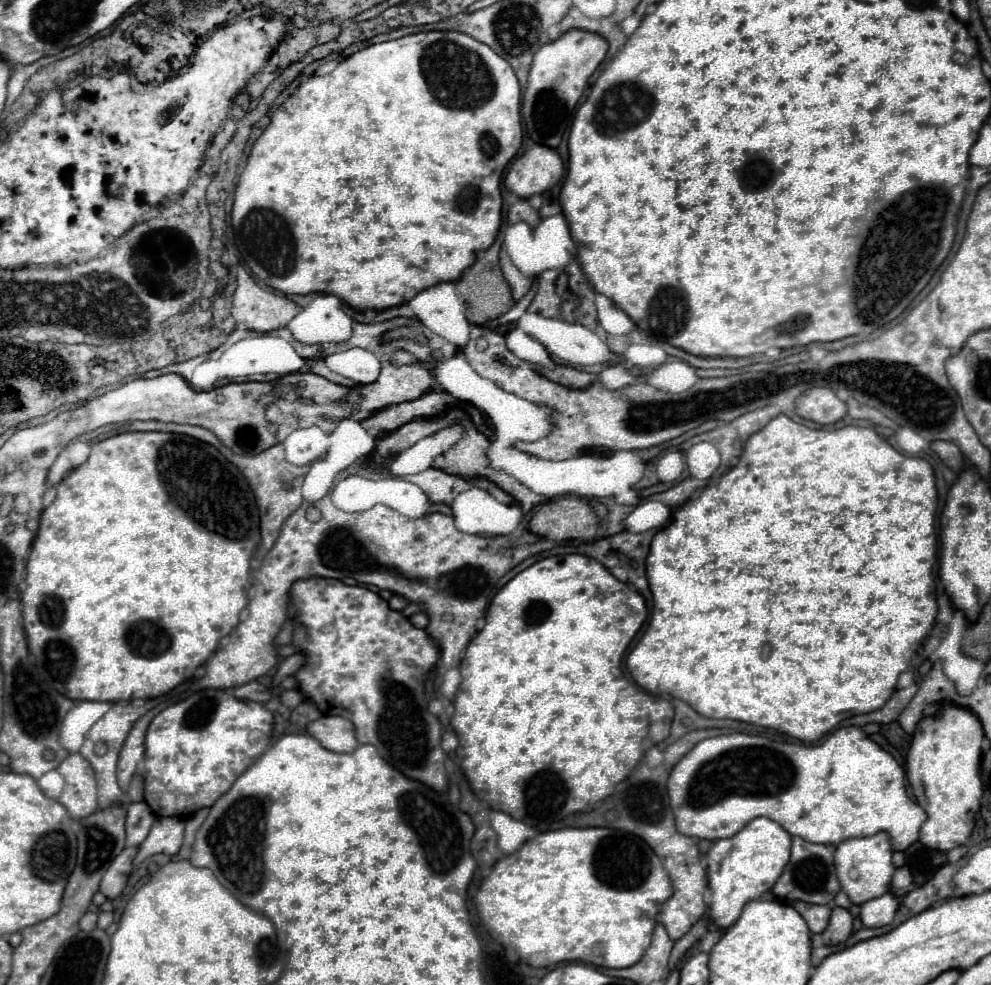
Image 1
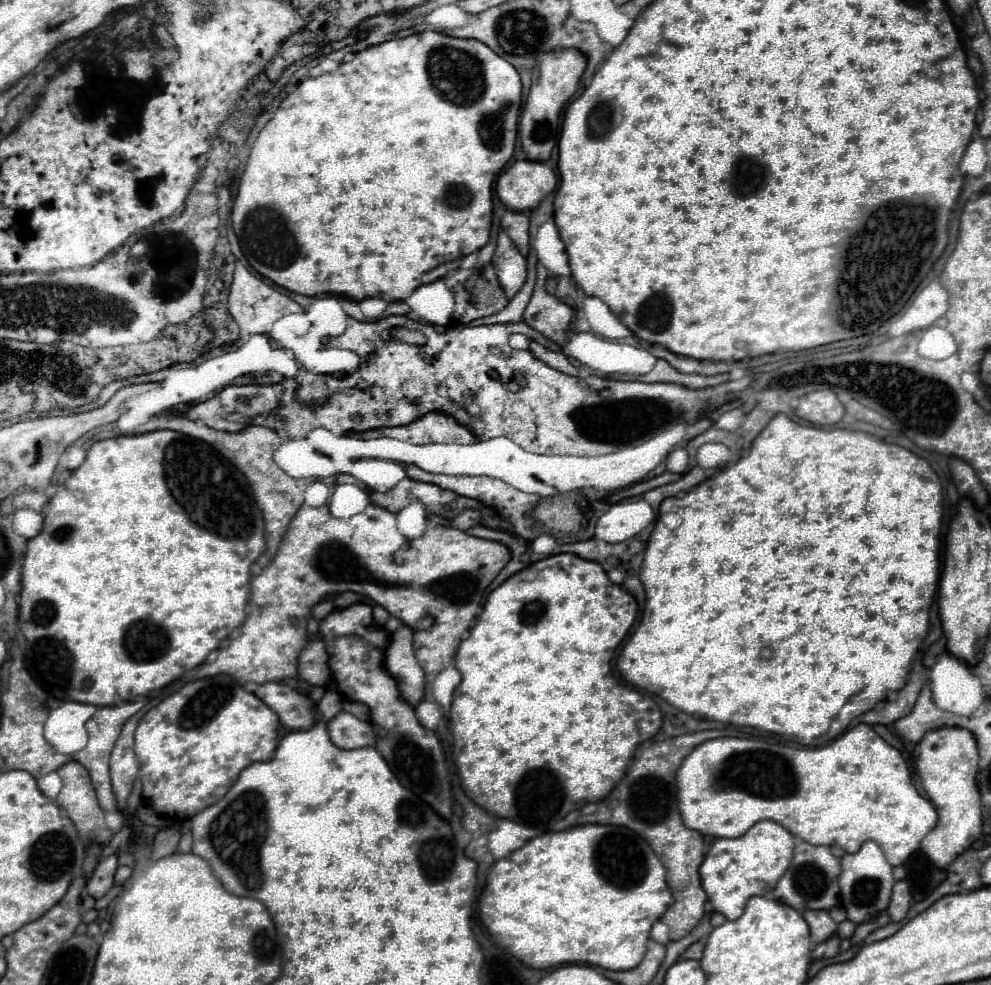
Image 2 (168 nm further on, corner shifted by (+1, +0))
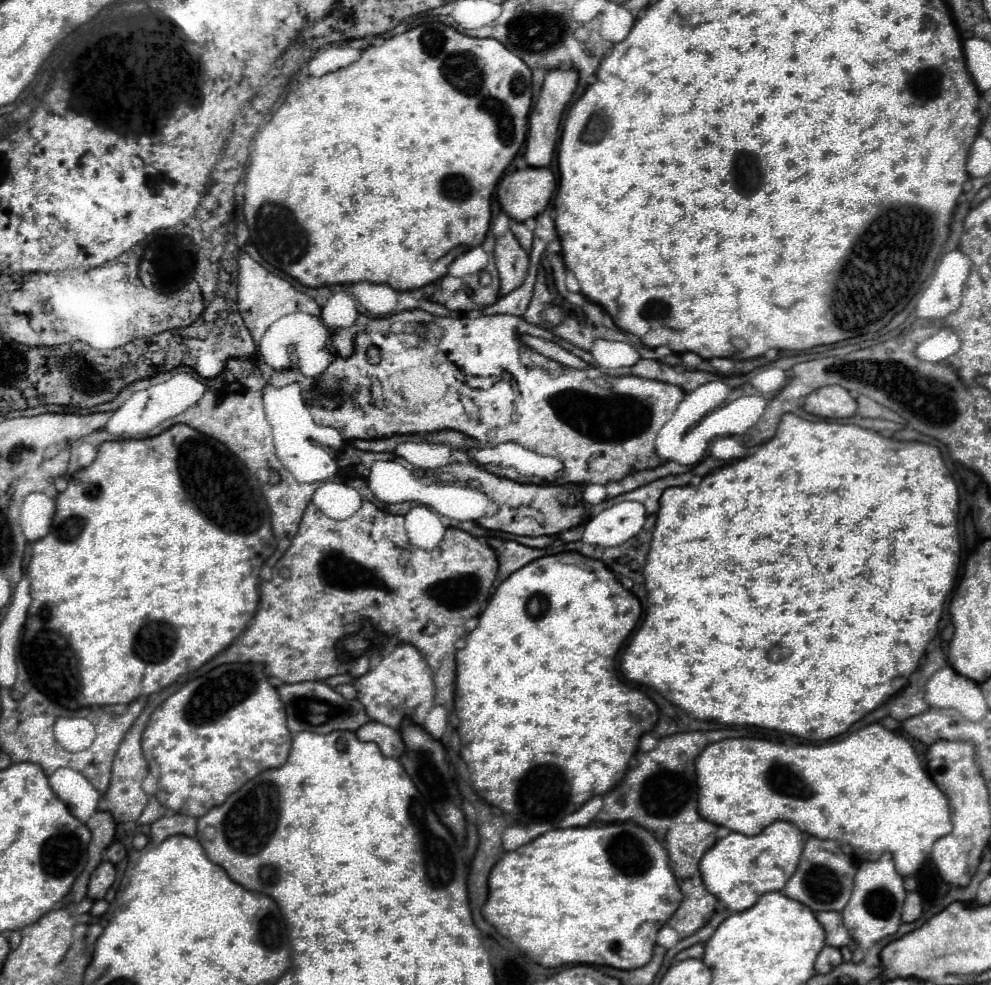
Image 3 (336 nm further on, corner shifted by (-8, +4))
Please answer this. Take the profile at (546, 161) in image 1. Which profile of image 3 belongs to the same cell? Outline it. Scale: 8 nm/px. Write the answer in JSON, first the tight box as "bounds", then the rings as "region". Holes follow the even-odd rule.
{"bounds":[498,166,556,220],"region":[[[526,166],[506,174],[498,184],[498,202],[514,220],[536,218],[548,206],[556,190],[556,178],[550,168]]]}

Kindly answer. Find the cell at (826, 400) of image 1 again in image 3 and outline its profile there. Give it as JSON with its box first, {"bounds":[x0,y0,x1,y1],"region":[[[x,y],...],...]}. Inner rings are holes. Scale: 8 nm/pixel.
{"bounds":[804,386,856,418],"region":[[[824,386],[806,396],[804,410],[822,418],[850,418],[856,412],[856,400],[840,386]]]}

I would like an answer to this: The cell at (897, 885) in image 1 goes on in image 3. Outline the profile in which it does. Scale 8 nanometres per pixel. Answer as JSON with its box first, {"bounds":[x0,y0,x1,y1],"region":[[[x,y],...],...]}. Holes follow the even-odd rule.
{"bounds":[902,892,922,922],"region":[[[908,892],[906,900],[904,900],[904,908],[902,908],[902,922],[914,922],[920,912],[922,912],[922,904],[920,904],[920,894],[918,892]]]}

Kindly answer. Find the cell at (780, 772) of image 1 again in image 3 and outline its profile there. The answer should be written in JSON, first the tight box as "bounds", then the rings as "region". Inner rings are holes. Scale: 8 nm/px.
{"bounds":[696,722,952,876],"region":[[[878,722],[858,732],[818,743],[793,741],[793,738],[786,741],[720,740],[708,744],[696,758],[696,782],[698,814],[712,824],[754,836],[768,824],[786,820],[810,836],[850,844],[858,860],[876,860],[884,852],[890,852],[900,876],[916,874],[930,856],[932,844],[952,830],[948,800],[936,784],[932,784],[932,778],[922,768],[910,742]]]}

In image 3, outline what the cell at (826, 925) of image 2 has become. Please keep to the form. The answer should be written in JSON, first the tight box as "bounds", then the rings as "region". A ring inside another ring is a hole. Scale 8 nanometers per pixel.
{"bounds":[816,912,850,948],"region":[[[816,912],[816,918],[824,926],[828,946],[842,948],[850,942],[850,934],[848,934],[848,930],[842,922],[842,916],[838,912]]]}

